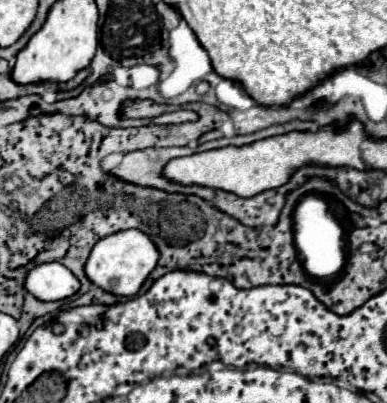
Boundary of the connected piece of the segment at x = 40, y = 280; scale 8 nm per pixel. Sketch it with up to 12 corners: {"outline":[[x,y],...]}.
{"outline":[[46,262],[26,276],[38,300],[62,300],[80,280],[60,262]]}

